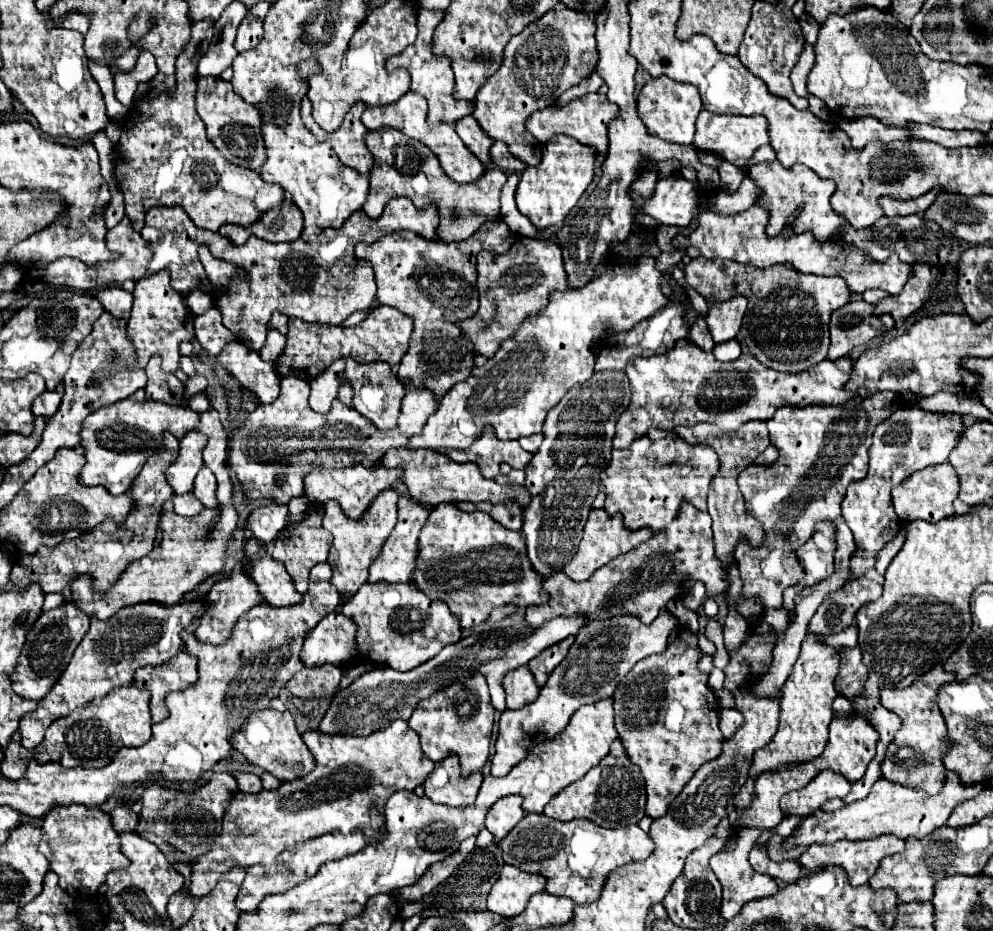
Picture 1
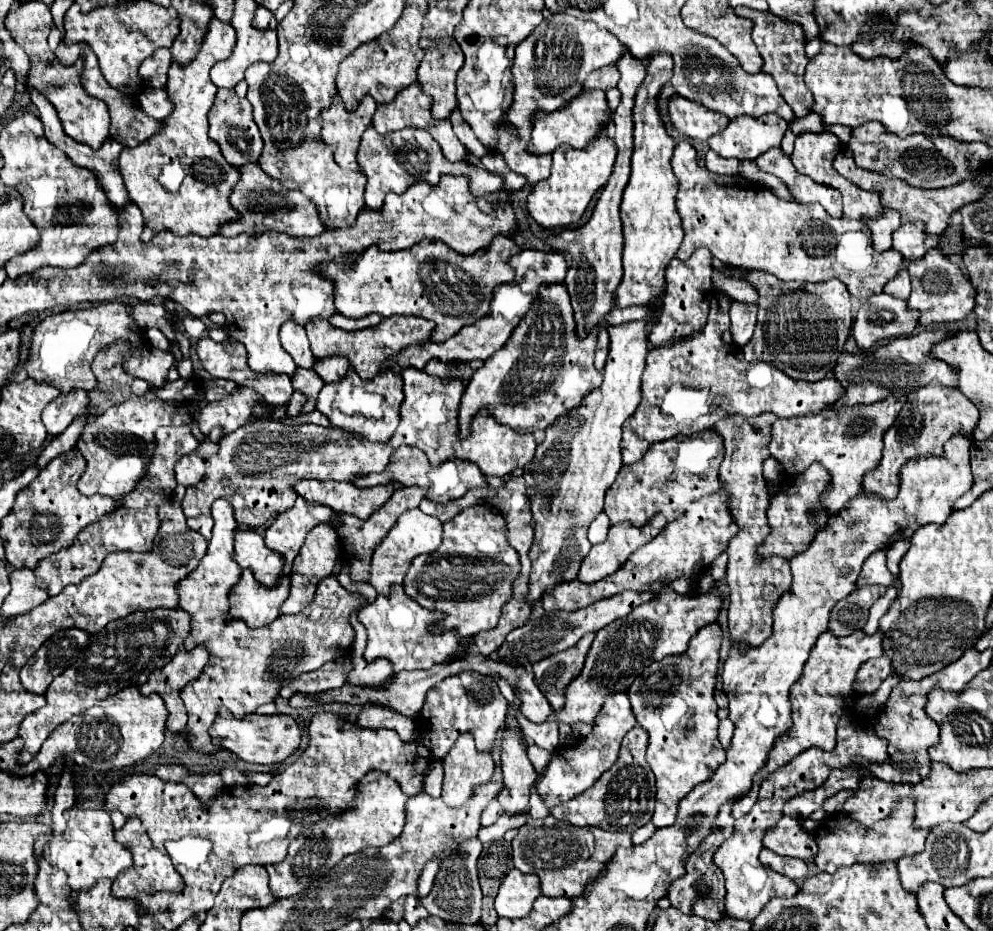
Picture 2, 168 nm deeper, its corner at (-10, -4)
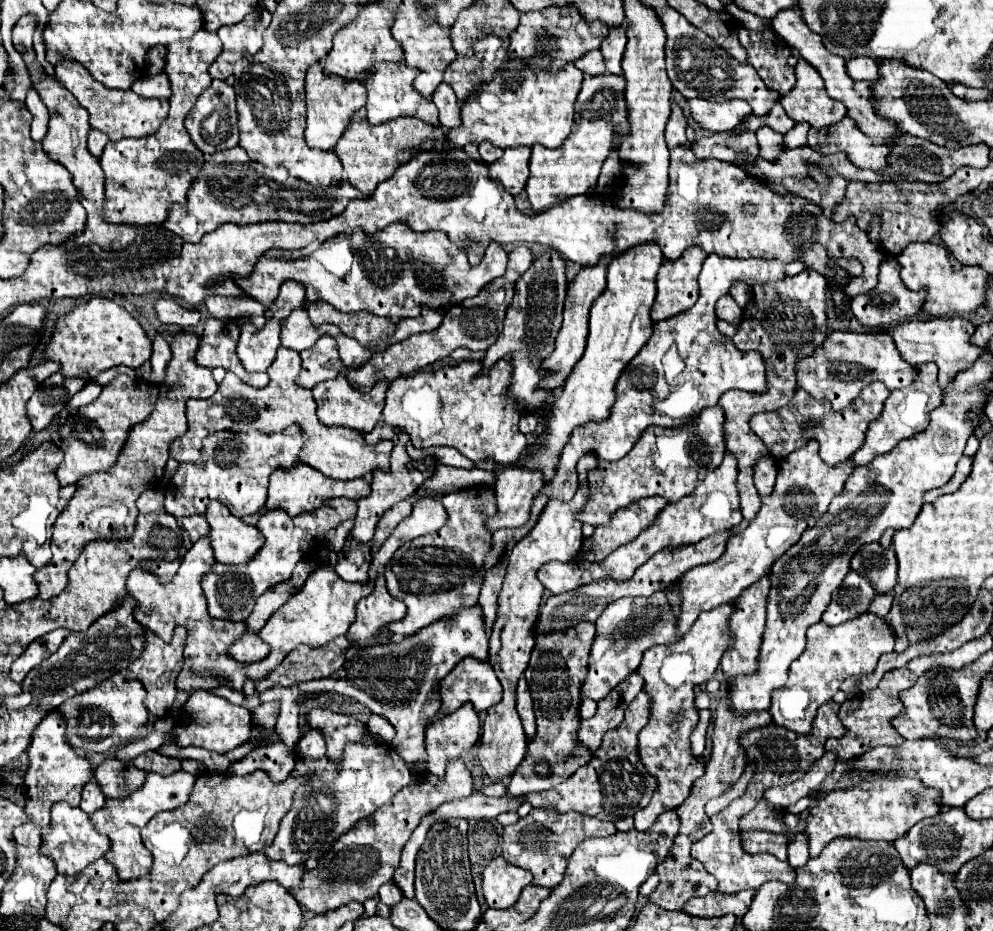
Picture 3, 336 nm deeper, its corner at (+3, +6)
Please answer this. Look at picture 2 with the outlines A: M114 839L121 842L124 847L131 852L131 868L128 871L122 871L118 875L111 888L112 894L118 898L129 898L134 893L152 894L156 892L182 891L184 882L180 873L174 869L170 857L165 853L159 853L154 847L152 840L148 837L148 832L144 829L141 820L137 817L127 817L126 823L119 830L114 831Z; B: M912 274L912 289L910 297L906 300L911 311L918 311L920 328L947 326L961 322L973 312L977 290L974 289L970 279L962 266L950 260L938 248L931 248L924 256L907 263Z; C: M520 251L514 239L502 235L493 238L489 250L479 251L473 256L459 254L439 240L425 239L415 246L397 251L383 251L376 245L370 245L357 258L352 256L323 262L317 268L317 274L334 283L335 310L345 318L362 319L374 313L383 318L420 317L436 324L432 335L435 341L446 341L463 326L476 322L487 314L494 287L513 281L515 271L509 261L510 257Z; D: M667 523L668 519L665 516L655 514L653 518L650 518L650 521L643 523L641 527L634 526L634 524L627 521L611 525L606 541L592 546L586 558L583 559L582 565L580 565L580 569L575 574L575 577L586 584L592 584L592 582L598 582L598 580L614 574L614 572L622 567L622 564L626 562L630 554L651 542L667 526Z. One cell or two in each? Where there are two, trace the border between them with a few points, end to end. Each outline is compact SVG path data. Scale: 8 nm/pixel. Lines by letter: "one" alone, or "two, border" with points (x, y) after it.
A: one
B: one
C: one
D: one

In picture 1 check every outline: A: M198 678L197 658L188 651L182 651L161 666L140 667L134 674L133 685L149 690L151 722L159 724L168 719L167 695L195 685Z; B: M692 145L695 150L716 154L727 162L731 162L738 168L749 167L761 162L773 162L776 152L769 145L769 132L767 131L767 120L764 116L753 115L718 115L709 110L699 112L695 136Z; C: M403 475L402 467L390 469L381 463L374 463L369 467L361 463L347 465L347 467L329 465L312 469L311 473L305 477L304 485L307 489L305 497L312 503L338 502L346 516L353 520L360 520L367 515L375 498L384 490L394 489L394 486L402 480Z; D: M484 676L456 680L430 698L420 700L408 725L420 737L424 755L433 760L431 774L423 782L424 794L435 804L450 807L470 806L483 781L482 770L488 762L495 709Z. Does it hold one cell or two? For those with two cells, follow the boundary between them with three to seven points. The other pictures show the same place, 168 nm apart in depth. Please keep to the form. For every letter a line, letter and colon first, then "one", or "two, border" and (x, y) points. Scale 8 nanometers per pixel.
A: one
B: two, border (768, 144), (764, 143), (749, 158), (747, 166)
C: one
D: two, border (435, 763), (453, 755), (459, 762), (462, 776), (469, 776), (474, 772), (481, 773)

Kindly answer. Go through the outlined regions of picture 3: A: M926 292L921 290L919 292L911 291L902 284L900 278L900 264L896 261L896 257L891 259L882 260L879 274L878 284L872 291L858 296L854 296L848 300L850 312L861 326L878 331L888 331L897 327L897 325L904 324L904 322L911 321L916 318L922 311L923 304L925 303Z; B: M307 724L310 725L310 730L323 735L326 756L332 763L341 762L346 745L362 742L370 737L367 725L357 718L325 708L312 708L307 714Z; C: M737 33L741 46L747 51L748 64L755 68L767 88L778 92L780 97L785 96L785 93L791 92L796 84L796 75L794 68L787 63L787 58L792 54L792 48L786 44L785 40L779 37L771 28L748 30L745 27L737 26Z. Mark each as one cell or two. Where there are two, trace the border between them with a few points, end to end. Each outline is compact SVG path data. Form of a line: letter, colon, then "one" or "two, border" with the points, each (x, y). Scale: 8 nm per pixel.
A: one
B: one
C: one

